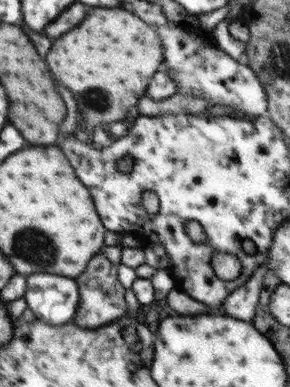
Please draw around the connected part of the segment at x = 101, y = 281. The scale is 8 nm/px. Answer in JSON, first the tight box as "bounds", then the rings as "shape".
{"bounds":[73,254,127,329],"shape":[[[96,254],[88,262],[84,271],[76,277],[79,290],[79,305],[73,322],[79,327],[99,329],[127,315],[125,288],[117,276],[117,266],[112,264],[104,254]]]}

